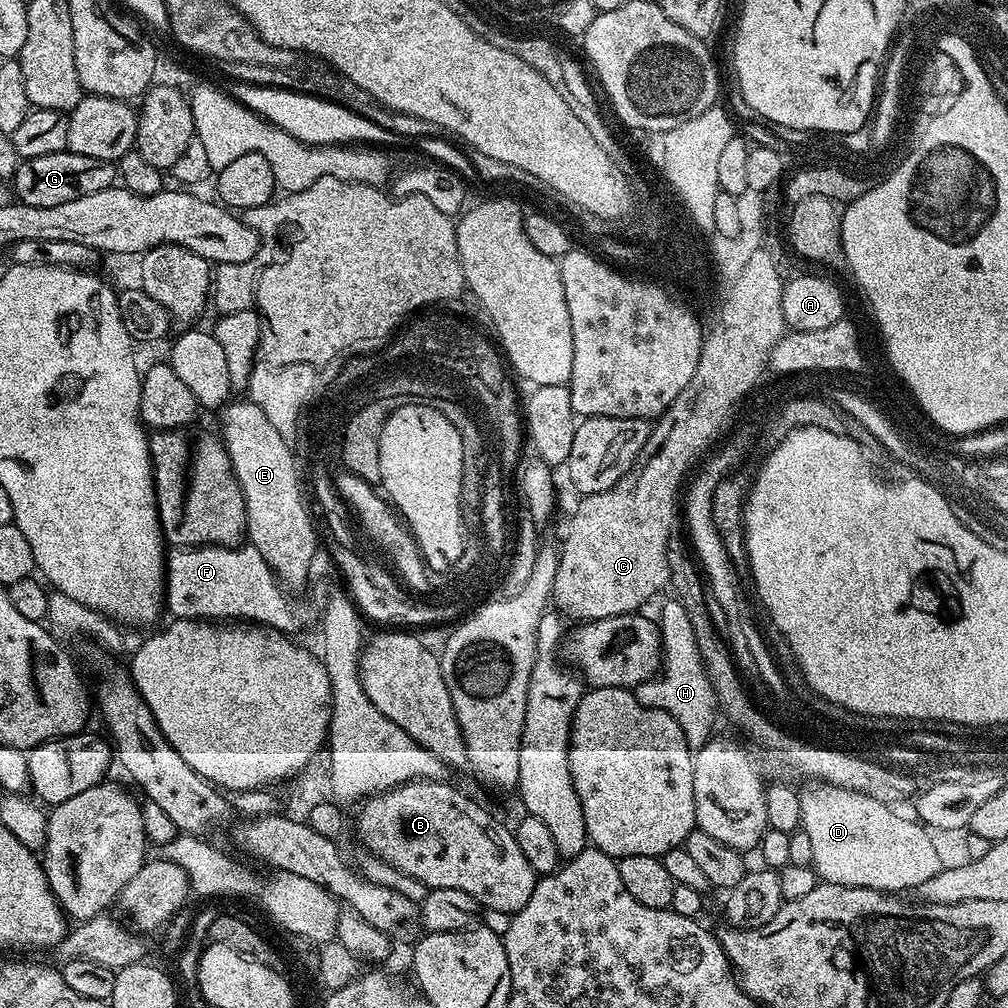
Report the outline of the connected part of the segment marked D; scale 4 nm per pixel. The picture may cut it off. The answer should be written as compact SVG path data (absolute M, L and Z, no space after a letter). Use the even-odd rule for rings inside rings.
M821 782L814 787L817 788L800 792L800 826L810 837L814 850L812 867L823 883L900 894L903 888L919 889L922 882L940 872L933 833L925 825L899 816L889 805L866 794Z

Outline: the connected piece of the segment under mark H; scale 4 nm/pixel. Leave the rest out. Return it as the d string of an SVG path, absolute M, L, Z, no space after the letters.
M669 598L660 608L658 617L663 659L659 673L634 688L638 702L648 709L661 709L670 714L682 728L687 746L695 754L711 739L711 730L716 718L718 707L714 687L703 668L699 657L698 643L695 641L695 631L686 610L675 598Z

